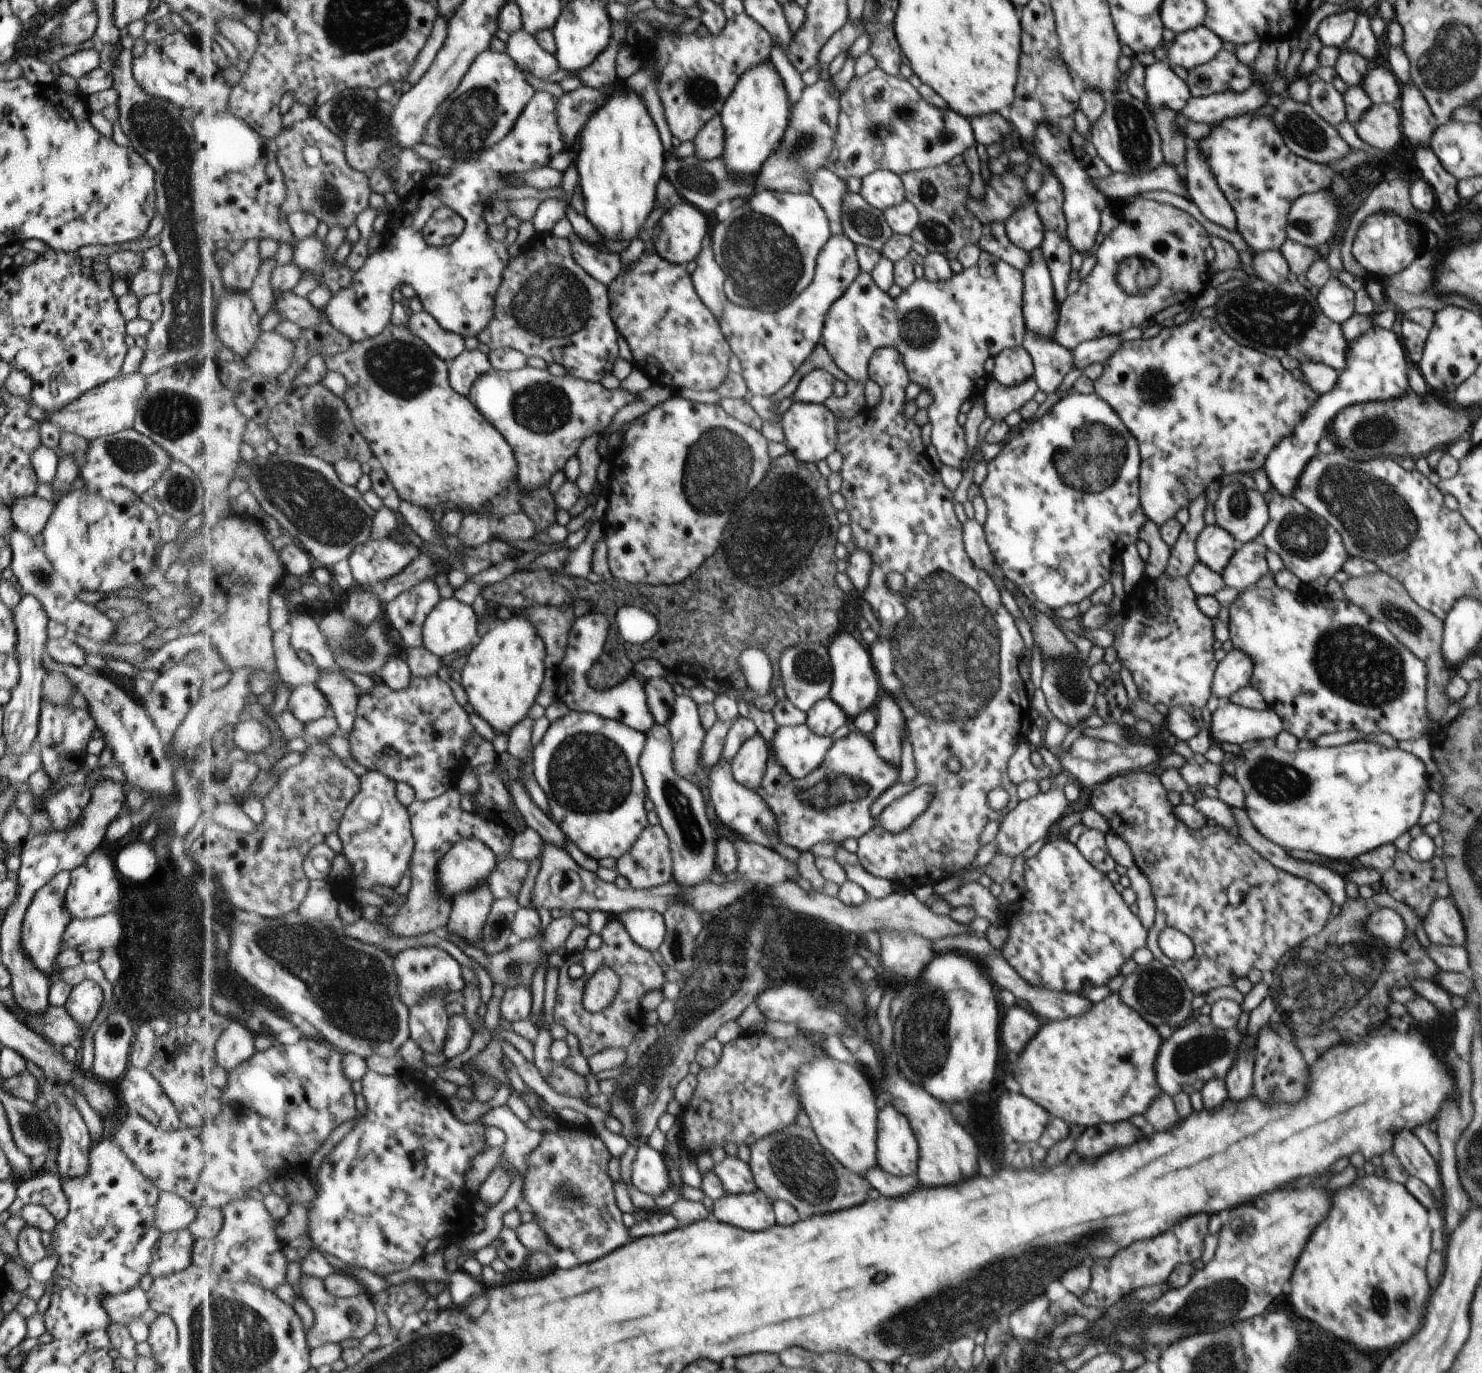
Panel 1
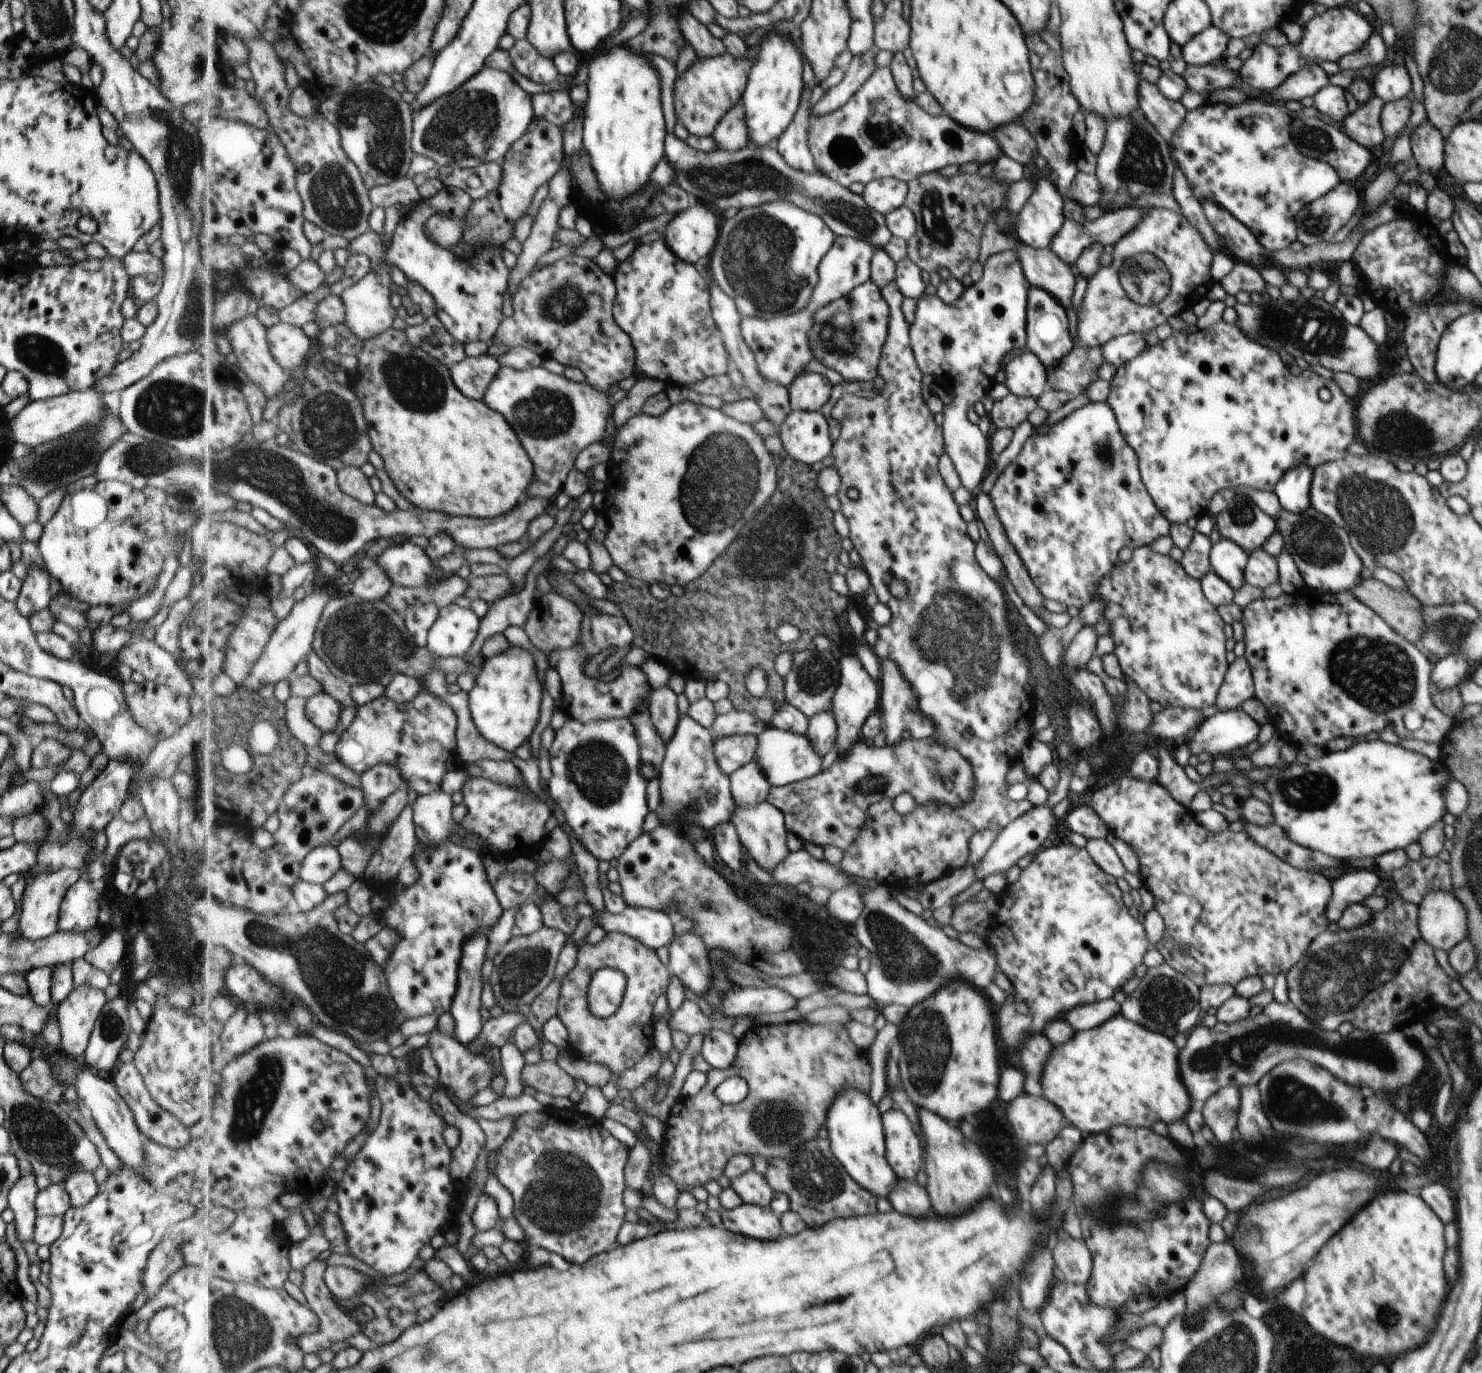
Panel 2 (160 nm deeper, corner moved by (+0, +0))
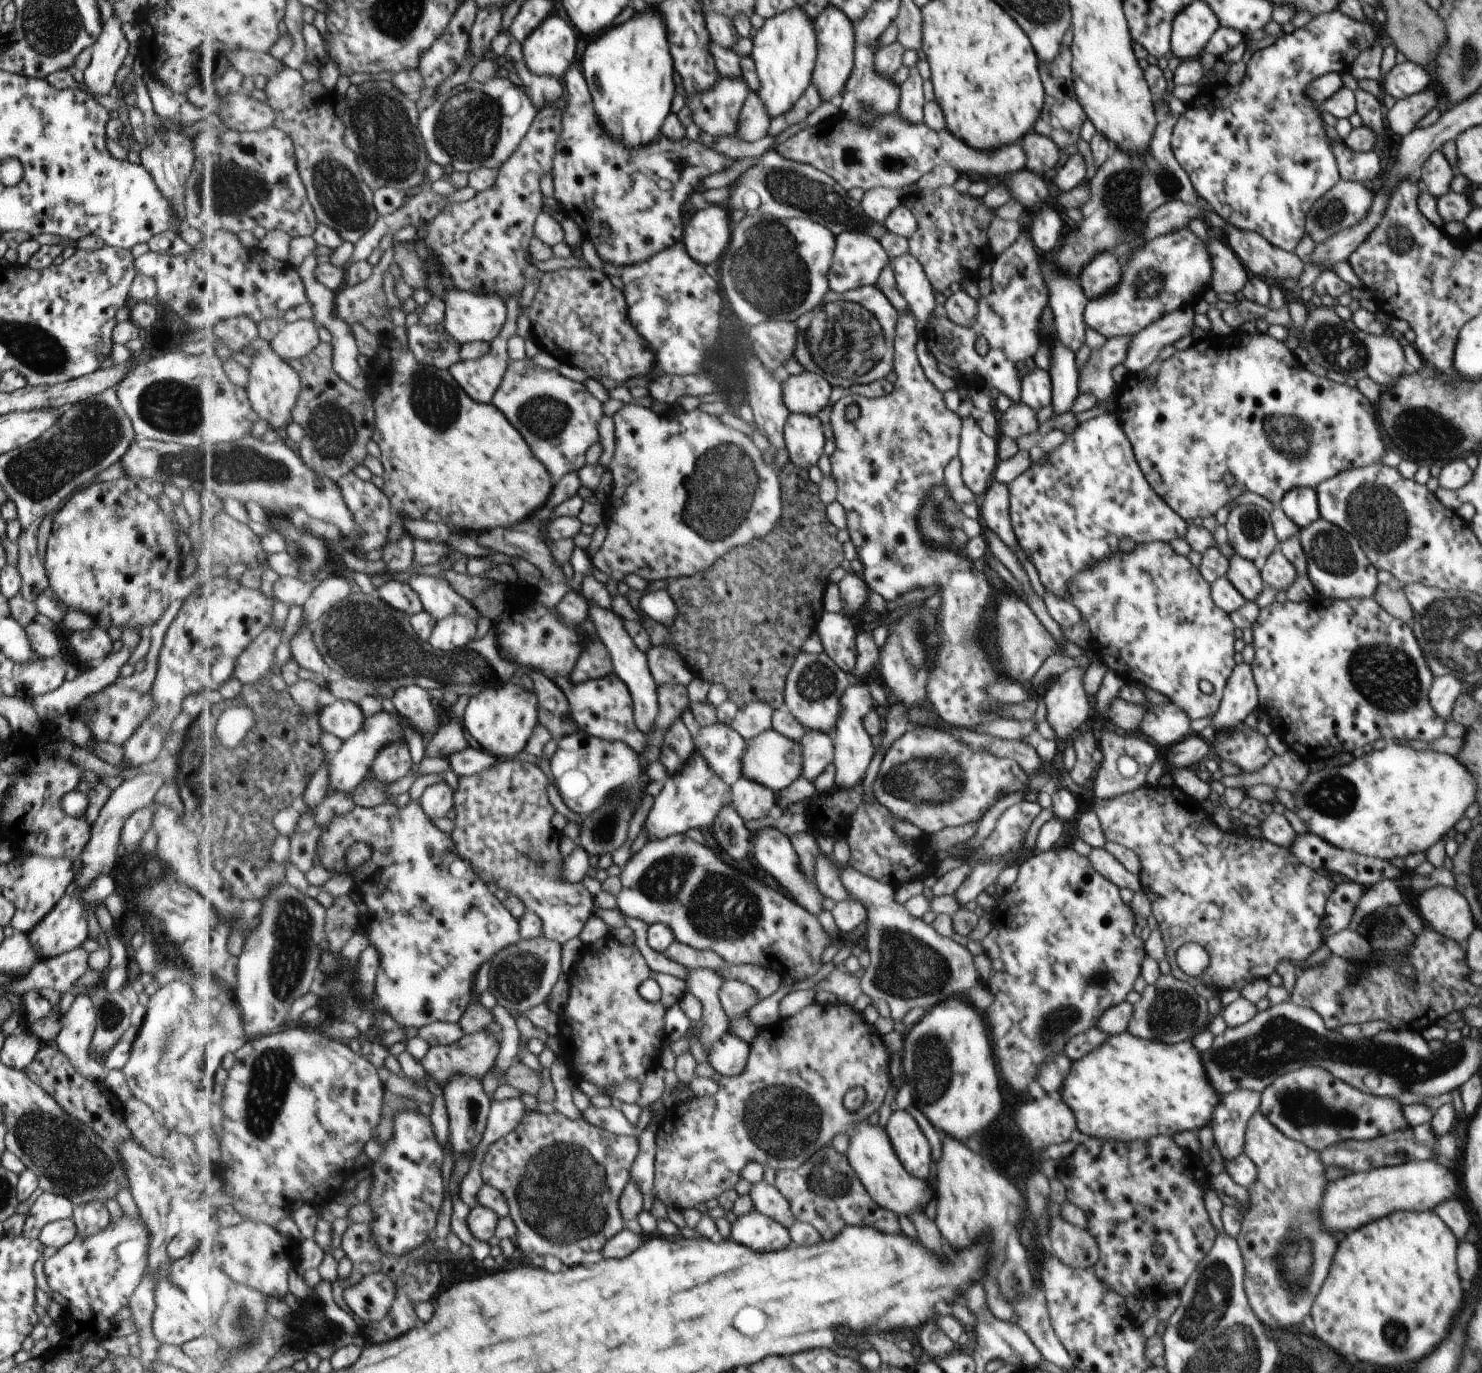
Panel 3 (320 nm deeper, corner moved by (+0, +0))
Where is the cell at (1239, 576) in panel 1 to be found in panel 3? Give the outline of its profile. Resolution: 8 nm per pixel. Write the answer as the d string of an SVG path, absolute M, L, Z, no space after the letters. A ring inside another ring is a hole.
M1275 550L1259 567L1259 574L1265 586L1270 586L1276 591L1285 591L1297 577L1298 571L1290 559L1285 558L1280 550Z

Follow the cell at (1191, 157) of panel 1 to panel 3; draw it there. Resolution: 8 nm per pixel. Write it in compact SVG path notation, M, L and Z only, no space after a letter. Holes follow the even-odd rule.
M1227 224L1223 230L1227 246L1250 276L1273 280L1289 278L1296 282L1301 276L1304 260L1294 253L1277 248L1251 231L1242 231Z

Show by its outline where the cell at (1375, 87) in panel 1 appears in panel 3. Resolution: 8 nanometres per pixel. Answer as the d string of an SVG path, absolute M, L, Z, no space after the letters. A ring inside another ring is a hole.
M1406 60L1394 64L1380 87L1382 94L1387 93L1397 100L1429 88L1432 83L1433 79L1422 66Z

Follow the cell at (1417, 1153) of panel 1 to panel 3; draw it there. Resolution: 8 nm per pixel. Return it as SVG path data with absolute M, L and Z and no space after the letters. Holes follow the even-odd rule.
M1305 1066L1295 1072L1283 1073L1260 1093L1259 1112L1287 1138L1299 1140L1311 1150L1323 1150L1341 1140L1367 1140L1405 1126L1401 1108L1391 1098L1375 1098L1361 1094L1349 1084L1335 1080L1329 1072Z

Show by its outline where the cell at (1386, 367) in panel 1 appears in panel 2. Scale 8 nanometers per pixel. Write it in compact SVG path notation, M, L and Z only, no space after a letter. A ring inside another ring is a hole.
M1305 462L1287 470L1272 491L1279 500L1281 509L1294 514L1302 514L1303 510L1308 509L1312 481L1313 470Z

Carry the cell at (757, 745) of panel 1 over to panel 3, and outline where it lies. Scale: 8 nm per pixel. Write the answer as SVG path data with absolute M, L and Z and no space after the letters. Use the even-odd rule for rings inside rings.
M742 776L732 786L732 805L747 822L775 815L777 793L761 783Z

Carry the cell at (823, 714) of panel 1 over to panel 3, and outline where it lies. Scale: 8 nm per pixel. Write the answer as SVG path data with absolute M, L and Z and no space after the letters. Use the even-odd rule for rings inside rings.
M811 731L801 742L804 764L802 777L809 782L815 782L817 776L825 772L825 768L834 762L834 741L829 733Z

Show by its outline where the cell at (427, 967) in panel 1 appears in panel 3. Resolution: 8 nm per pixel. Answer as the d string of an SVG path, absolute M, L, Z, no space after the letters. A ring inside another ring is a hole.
M412 801L408 806L397 806L397 804L383 804L377 807L361 807L355 805L351 814L343 814L342 817L337 817L327 830L323 830L323 834L318 840L318 856L320 862L327 866L327 870L335 872L335 875L347 874L347 850L355 844L355 842L367 842L373 848L373 858L363 866L355 870L355 880L361 884L359 892L363 893L361 900L368 908L367 916L370 917L371 922L367 930L370 937L370 945L375 946L379 954L381 954L381 966L379 968L377 977L375 978L375 993L374 1004L375 1008L379 1008L381 1012L391 1014L398 1024L403 1027L414 1027L417 1030L423 1029L423 1026L434 1024L435 1022L451 1022L459 1023L465 1012L470 1008L470 1005L475 1002L474 985L477 972L481 970L481 966L487 960L493 959L503 948L509 948L513 944L517 944L522 940L520 934L519 920L511 914L504 906L504 902L499 901L493 893L489 892L487 888L488 883L483 880L482 876L475 870L475 866L470 859L463 858L459 854L458 846L452 839L451 833L443 833L432 824L431 818L425 814L423 806L417 801Z

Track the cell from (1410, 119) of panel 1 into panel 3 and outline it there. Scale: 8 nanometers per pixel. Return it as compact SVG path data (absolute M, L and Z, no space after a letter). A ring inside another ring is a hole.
M1439 151L1431 153L1418 171L1418 180L1421 180L1421 186L1423 186L1425 194L1435 198L1441 197L1449 191L1451 178L1453 178L1451 168L1449 168L1447 160L1439 154Z

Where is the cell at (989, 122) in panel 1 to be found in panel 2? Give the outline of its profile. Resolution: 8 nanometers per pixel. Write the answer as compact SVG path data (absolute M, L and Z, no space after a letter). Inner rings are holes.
M1020 123L999 126L995 130L997 130L995 134L993 134L993 130L990 131L991 138L995 138L995 142L999 142L1000 147L1003 146L1003 155L1009 156L1014 162L1027 164L1033 156L1037 155L1033 138Z

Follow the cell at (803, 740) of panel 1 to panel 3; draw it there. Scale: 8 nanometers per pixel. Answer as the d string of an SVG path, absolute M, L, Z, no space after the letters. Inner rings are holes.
M771 728L749 740L742 769L743 776L778 793L783 788L791 786L799 776L802 776L804 766L802 745L790 739L787 735L781 734L778 730Z

